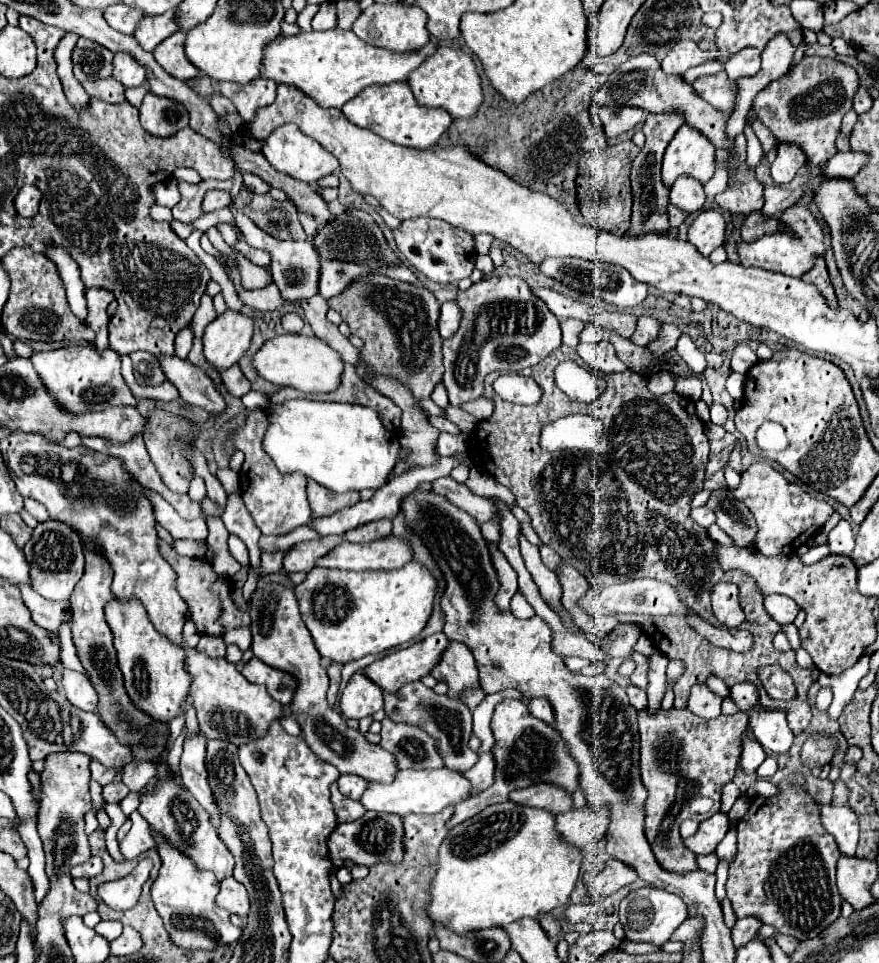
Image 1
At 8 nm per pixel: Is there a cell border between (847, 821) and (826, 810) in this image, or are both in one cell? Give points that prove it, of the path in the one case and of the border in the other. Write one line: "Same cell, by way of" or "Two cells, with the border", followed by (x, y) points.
Same cell, by way of (837, 813)

